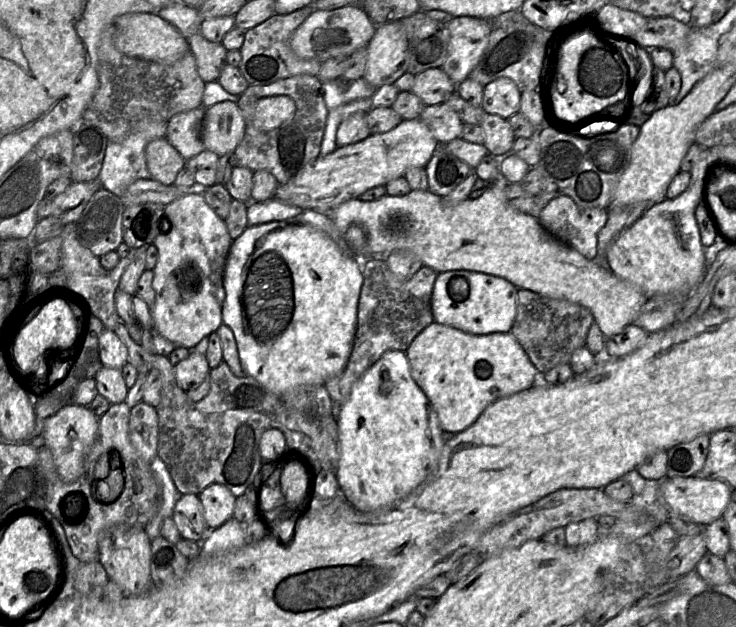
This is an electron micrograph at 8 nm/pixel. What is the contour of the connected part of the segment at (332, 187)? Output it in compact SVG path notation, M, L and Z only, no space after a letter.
M403 120L389 132L372 134L324 158L318 157L288 183L280 185L274 198L303 210L330 213L349 200L359 199L372 188L385 187L390 181L403 177L410 168L425 168L438 146L437 139L422 121Z

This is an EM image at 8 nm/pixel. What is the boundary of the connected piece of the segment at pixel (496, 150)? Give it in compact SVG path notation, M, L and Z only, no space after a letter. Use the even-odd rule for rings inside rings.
M485 113L480 126L484 132L484 145L488 154L497 157L511 154L516 136L507 119Z

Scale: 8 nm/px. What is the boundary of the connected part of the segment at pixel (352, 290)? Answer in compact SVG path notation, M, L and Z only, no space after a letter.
M291 218L286 221L248 226L242 235L233 241L230 248L224 272L226 296L222 306L222 321L234 334L241 363L247 375L255 378L268 391L275 394L283 394L301 385L324 385L329 378L339 375L346 367L353 348L363 280L361 263L354 256L344 254L325 232L311 225Z

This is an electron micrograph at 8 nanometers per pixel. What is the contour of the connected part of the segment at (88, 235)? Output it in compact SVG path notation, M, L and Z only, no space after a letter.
M104 188L97 191L75 222L79 242L99 258L116 251L123 242L125 207L120 197Z

